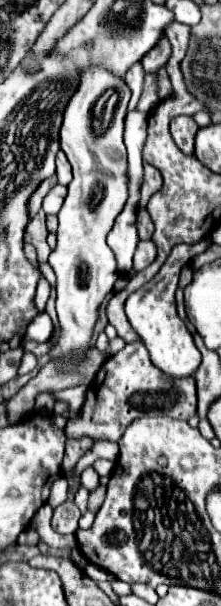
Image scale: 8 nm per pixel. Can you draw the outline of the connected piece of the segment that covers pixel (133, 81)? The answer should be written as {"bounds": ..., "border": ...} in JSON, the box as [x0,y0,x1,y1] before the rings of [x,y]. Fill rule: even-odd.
{"bounds":[124,63,144,111],"border":[[[136,63],[134,67],[130,67],[130,71],[124,75],[124,81],[126,81],[126,85],[130,87],[130,93],[132,93],[130,103],[128,103],[128,111],[132,111],[132,109],[136,109],[136,103],[138,103],[138,99],[142,95],[142,81],[144,81],[142,65]]]}

